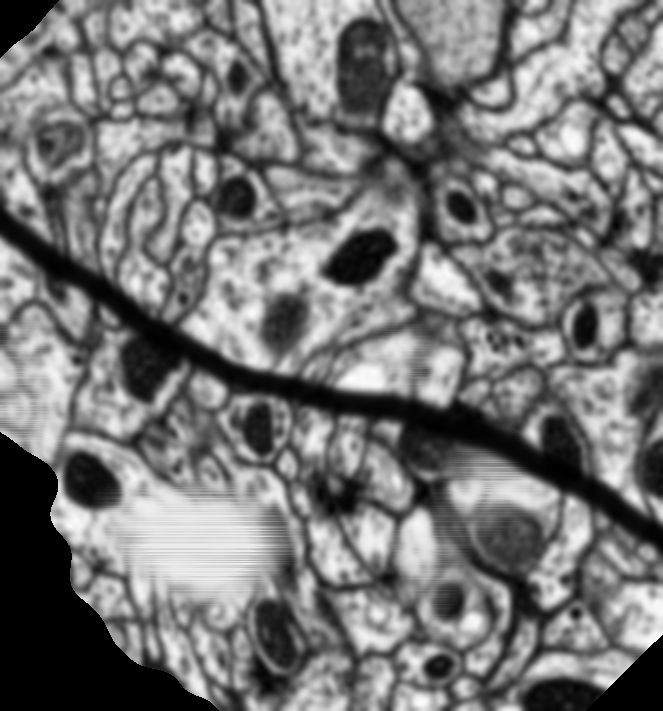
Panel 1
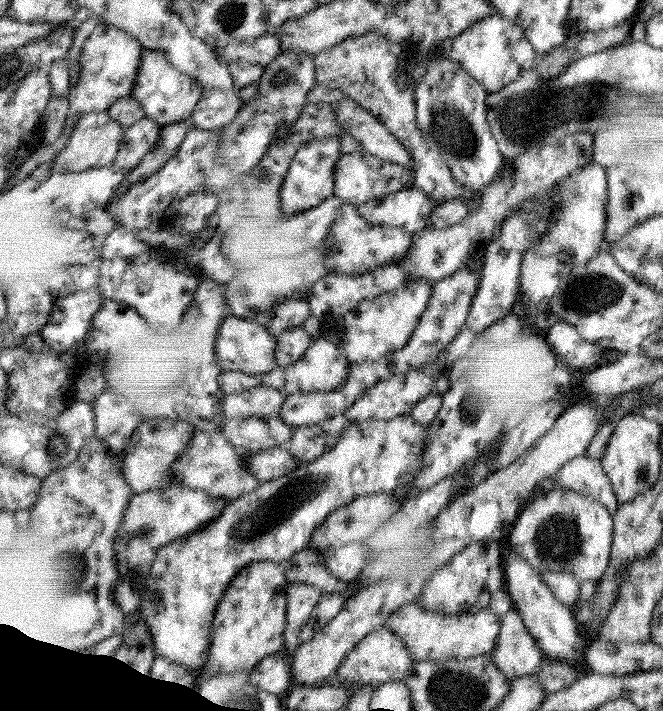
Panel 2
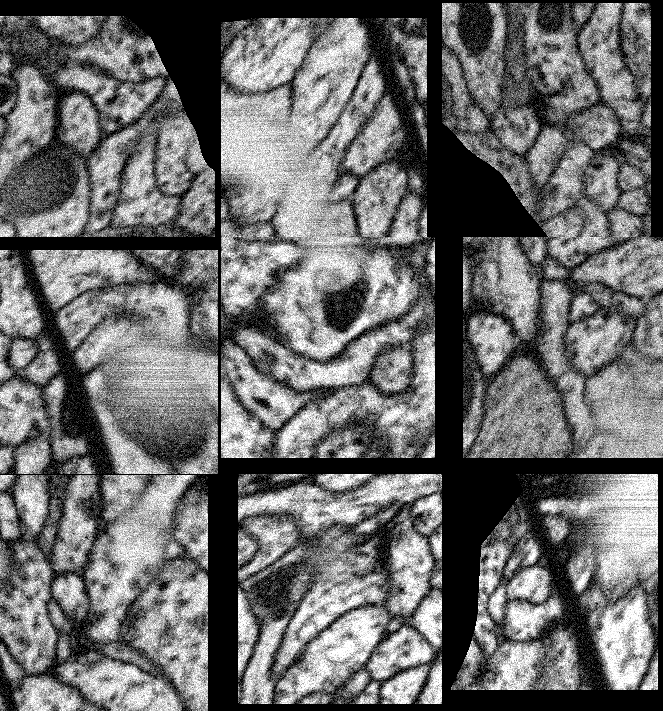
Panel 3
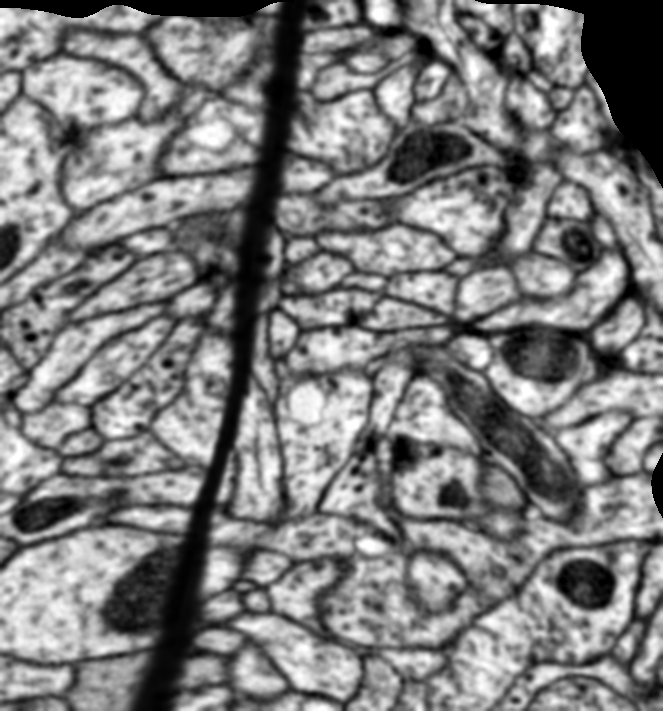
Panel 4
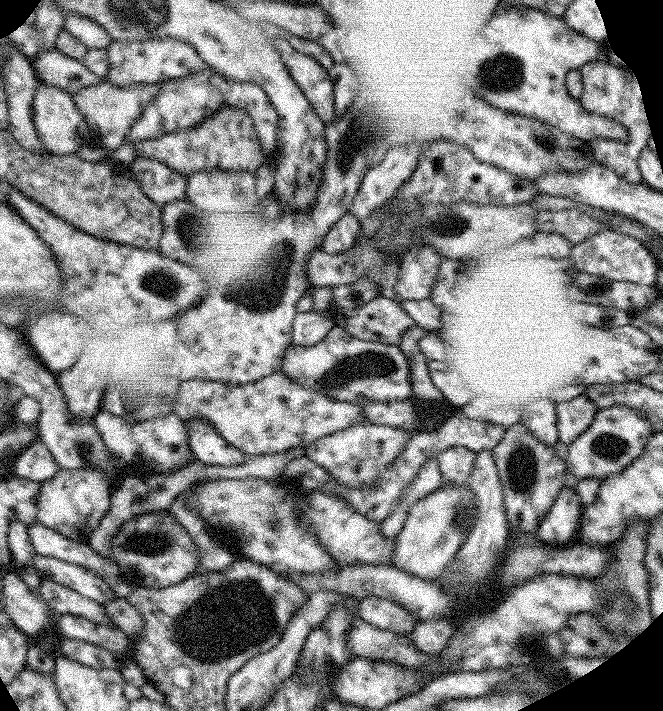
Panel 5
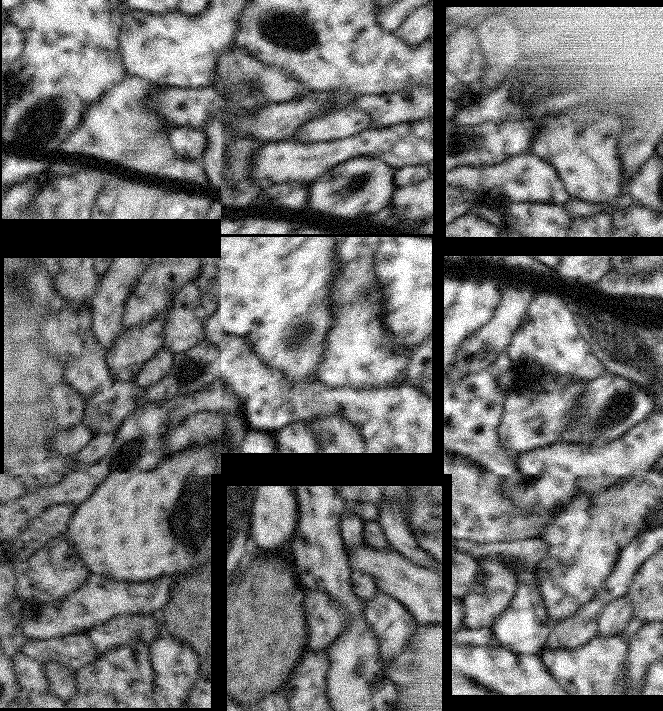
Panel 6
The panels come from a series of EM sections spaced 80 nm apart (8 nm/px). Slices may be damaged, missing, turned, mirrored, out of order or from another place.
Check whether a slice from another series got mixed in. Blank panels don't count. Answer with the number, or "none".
2

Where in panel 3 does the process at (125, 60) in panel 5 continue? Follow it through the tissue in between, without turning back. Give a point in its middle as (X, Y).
(13, 412)

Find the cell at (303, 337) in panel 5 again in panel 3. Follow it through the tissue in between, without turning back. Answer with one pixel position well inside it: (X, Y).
(69, 591)

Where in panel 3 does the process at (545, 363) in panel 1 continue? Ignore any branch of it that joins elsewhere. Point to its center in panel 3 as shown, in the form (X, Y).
(271, 402)

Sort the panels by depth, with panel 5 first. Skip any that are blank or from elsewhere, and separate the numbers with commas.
5, 1, 6, 4, 3

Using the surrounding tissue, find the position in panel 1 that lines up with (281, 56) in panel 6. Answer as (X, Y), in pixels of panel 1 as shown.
(109, 462)

